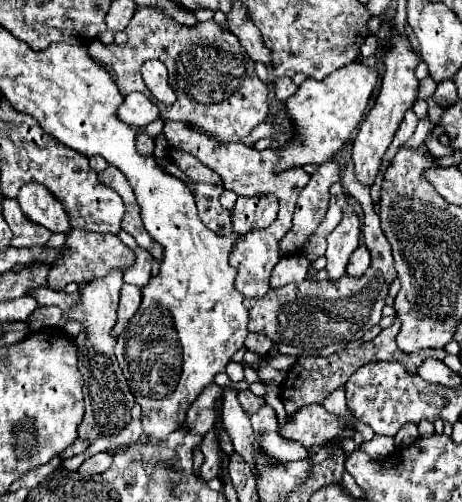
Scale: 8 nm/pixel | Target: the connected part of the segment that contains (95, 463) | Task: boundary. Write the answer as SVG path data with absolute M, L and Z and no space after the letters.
M96 453L94 457L88 457L80 467L78 467L78 473L82 477L90 477L90 475L98 475L98 473L104 473L112 463L112 455L110 453Z

